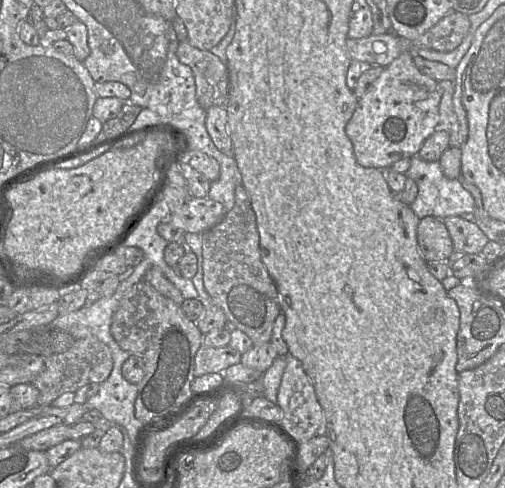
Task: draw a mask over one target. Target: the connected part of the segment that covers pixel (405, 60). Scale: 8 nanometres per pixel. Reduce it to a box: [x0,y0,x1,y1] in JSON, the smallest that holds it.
[345,52,441,168]

